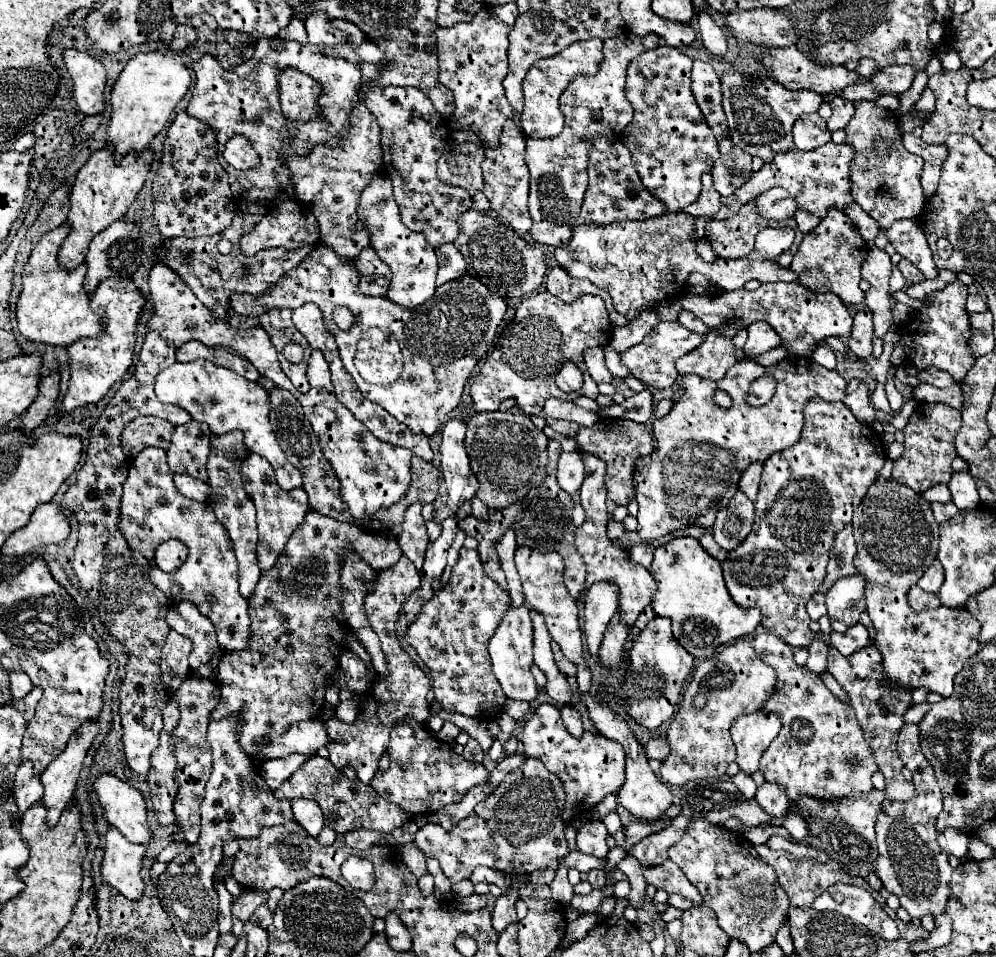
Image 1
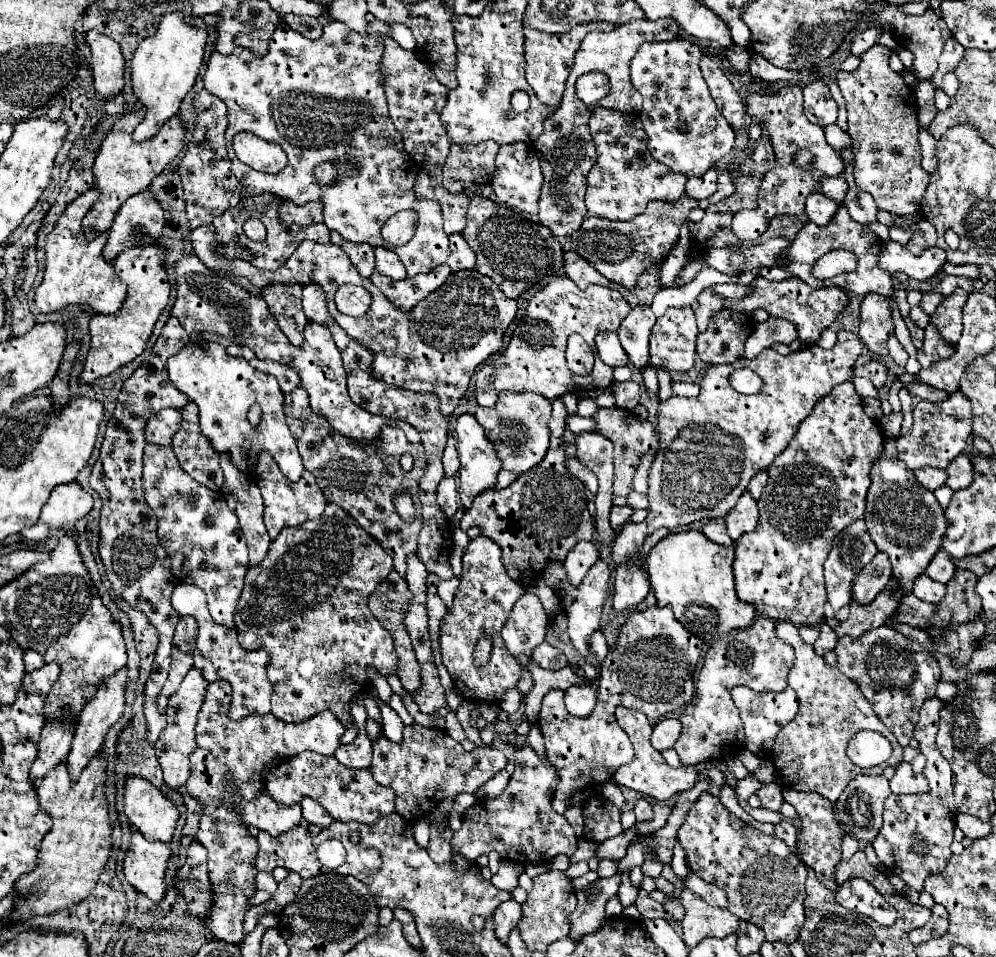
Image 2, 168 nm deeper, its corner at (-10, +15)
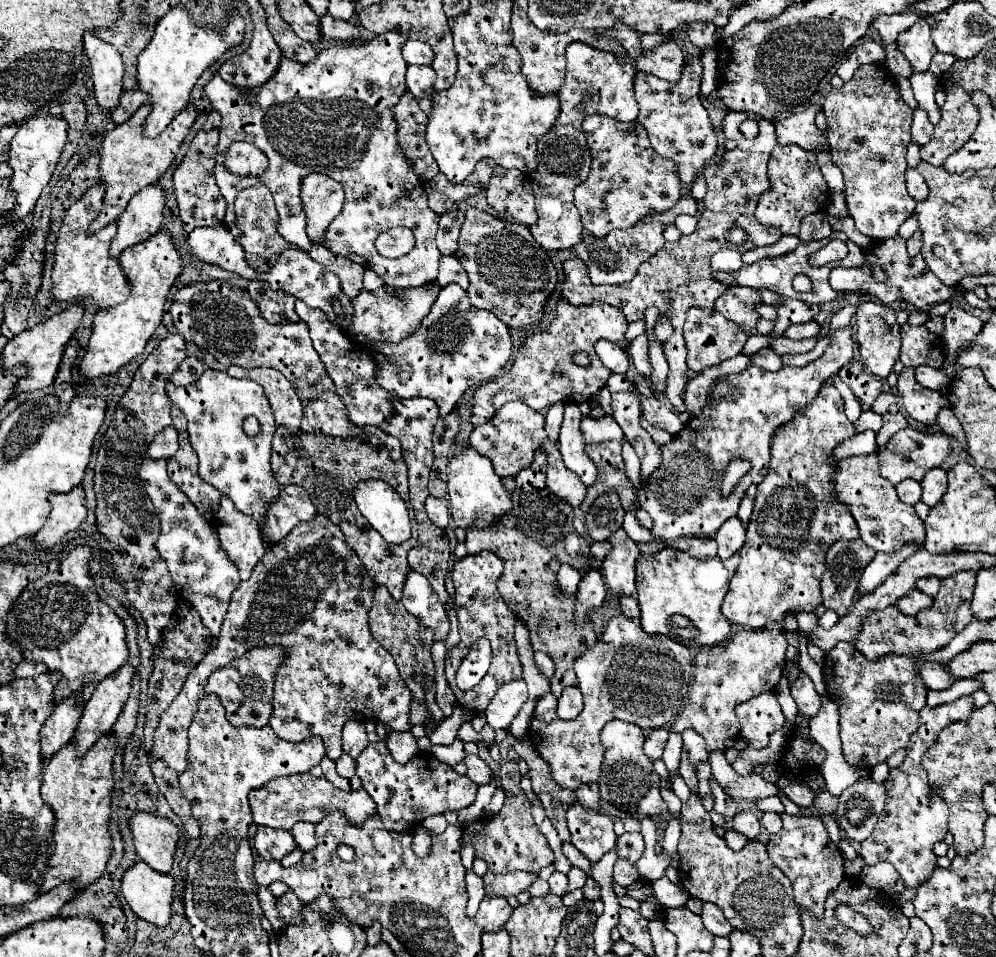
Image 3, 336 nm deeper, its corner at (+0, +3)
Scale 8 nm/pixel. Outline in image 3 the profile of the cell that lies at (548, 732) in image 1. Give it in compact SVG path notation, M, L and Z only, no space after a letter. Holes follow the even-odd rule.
M614 616L606 630L580 658L574 662L578 686L584 694L584 710L570 722L562 722L556 714L557 698L546 694L538 700L530 724L528 738L540 756L550 764L552 778L568 790L596 782L604 750L600 748L600 730L614 718L640 722L640 728L664 728L684 710L688 682L692 676L690 652L668 636L648 636L640 628L640 618Z

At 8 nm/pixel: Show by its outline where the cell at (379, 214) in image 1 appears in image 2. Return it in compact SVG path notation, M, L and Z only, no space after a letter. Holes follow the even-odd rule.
M374 20L370 24L370 36L362 36L346 24L324 24L324 32L320 40L310 40L286 26L284 22L276 28L274 38L270 40L270 48L266 56L254 56L248 48L234 48L232 54L222 56L220 52L212 52L208 60L208 70L204 74L204 88L222 98L228 106L228 130L246 130L256 136L276 142L288 156L288 166L278 174L256 172L250 166L236 162L234 152L230 154L232 172L242 184L242 198L256 196L262 192L270 192L282 200L290 200L294 204L306 204L308 200L318 200L324 204L324 224L330 230L340 232L350 242L368 242L370 246L384 246L398 254L402 264L406 266L408 276L428 274L448 258L448 236L442 230L442 212L434 202L418 200L414 194L414 180L418 176L418 168L412 164L410 156L404 152L402 136L390 122L390 114L386 108L386 96L382 92L382 76L378 76L378 60L382 56L382 36L388 36L388 24ZM276 106L276 108L274 108ZM322 162L334 164L338 170L338 178L334 184L320 184L314 178L314 168ZM352 162L358 166L358 172L352 170ZM412 208L420 212L420 220L416 224L416 232L412 240L404 246L390 246L382 236L382 224L406 210Z

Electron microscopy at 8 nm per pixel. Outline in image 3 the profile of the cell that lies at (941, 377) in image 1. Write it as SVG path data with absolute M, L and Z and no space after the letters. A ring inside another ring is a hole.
M904 324L900 328L902 334L902 352L900 362L908 366L932 366L942 368L945 360L944 342L940 336L930 332L924 324L922 326L910 326Z

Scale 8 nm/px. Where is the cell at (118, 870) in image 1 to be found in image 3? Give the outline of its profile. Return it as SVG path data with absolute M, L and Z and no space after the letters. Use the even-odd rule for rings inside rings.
M136 862L122 878L122 894L138 918L158 928L168 926L174 898L174 878L170 874L160 874L148 864Z

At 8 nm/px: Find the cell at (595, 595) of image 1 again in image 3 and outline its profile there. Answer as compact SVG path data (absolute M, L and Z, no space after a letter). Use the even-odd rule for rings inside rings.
M852 326L838 328L830 334L826 352L804 368L782 366L778 372L762 370L750 364L744 372L718 382L712 390L708 406L700 416L688 420L674 440L662 446L662 464L652 474L646 486L640 488L640 504L652 516L652 534L662 540L676 540L680 536L714 538L718 528L738 514L738 506L750 484L760 484L768 474L770 440L780 424L792 420L804 404L812 402L820 392L824 380L848 364L854 356ZM732 458L752 462L752 472L740 480L740 486L728 500L720 500L720 472Z

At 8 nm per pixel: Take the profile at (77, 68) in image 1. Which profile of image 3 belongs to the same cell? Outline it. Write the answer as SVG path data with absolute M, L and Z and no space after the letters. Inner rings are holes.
M90 30L84 34L84 50L92 64L94 94L98 104L108 110L116 108L120 102L124 76L124 62L120 52Z

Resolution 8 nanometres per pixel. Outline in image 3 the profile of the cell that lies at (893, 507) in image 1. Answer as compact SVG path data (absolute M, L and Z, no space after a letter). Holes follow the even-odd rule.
M876 454L868 456L848 456L840 460L836 466L834 476L834 494L836 500L848 506L852 518L860 528L860 538L872 546L876 552L894 552L902 544L922 544L924 540L924 524L916 516L914 508L904 504L898 496L894 486L878 474L878 460Z

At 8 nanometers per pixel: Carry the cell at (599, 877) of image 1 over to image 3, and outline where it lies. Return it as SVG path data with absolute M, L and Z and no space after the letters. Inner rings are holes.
M594 878L586 880L582 892L584 892L584 898L588 898L588 900L598 900L600 898L600 886L598 886L598 882Z

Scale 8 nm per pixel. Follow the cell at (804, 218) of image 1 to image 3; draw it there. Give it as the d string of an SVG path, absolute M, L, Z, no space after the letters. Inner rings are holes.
M816 212L812 216L806 216L802 220L802 228L798 238L802 242L812 242L812 240L822 240L832 234L832 228L828 224L828 216L824 212Z

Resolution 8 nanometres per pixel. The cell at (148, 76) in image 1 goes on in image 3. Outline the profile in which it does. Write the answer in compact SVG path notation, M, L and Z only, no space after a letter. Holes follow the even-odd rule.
M172 8L164 18L158 20L156 24L156 30L154 30L154 36L150 40L150 44L144 48L144 52L138 56L138 86L150 94L150 104L154 106L152 114L148 116L146 120L146 126L144 126L144 132L146 136L158 136L170 122L174 116L178 116L186 106L188 106L188 100L190 100L190 92L196 84L196 80L200 78L200 74L210 68L226 50L242 44L244 40L244 20L242 20L242 14L236 10L236 8L224 8L226 10L226 22L222 28L208 28L208 26L196 26L192 20L190 20L190 12L184 10L184 8Z

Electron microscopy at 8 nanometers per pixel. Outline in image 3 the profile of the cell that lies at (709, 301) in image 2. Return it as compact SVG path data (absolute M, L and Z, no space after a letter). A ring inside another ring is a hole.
M728 112L722 120L722 130L728 140L736 142L736 148L724 154L724 164L722 168L716 164L708 164L704 168L704 176L708 182L708 192L704 196L704 212L698 220L698 226L692 234L682 236L676 242L666 242L664 248L652 256L652 260L644 262L636 276L620 286L594 286L588 276L588 266L580 258L570 258L564 262L564 284L562 284L562 296L574 304L574 306L586 306L596 300L602 300L614 308L618 308L628 322L642 320L644 310L654 306L660 310L660 314L666 314L674 334L664 342L664 354L670 364L670 374L666 380L666 398L672 404L676 412L686 412L682 392L688 384L688 366L686 366L686 344L682 338L682 324L688 308L698 306L698 308L714 308L716 298L726 290L722 284L716 284L716 280L710 278L710 258L714 252L722 248L736 248L740 252L750 250L750 246L768 246L780 240L780 232L772 226L762 226L754 218L754 208L758 202L758 196L768 188L768 176L766 176L766 164L770 158L772 148L776 146L776 136L774 136L774 124L768 124L762 116L756 116L754 112ZM752 118L758 122L760 132L754 140L746 140L738 126L742 120ZM730 228L742 228L748 234L748 242L744 242L740 248L732 242L728 242L726 234Z

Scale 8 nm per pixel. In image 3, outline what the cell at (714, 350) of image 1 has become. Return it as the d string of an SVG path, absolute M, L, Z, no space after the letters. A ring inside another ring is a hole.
M690 308L686 314L684 322L684 342L688 348L688 368L692 372L702 372L704 368L716 366L728 358L734 358L736 354L742 352L744 344L748 340L746 332L740 332L736 324L726 320L720 312L716 310L706 310L706 308Z

